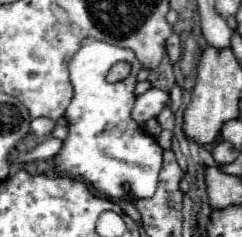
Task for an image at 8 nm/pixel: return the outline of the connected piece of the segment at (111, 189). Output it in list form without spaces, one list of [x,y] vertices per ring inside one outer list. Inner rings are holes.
[[[85,39],[79,51],[69,63],[69,75],[73,85],[73,99],[65,111],[69,135],[63,139],[59,153],[53,157],[53,169],[69,177],[81,177],[95,187],[105,197],[121,201],[139,201],[147,199],[157,189],[157,175],[163,161],[163,149],[157,143],[157,137],[143,131],[141,123],[131,117],[135,103],[135,83],[141,63],[135,59],[135,53],[125,47],[103,43],[99,39]],[[119,61],[129,61],[133,65],[131,75],[125,81],[109,83],[107,73]],[[123,183],[129,183],[131,189],[125,191]]]

